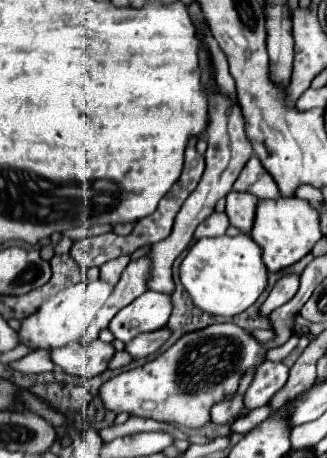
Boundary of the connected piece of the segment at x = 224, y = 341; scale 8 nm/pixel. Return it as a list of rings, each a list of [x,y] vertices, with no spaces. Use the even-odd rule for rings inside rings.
[[[213,324],[203,330],[185,334],[181,340],[177,340],[167,352],[163,352],[153,362],[111,378],[109,382],[101,386],[99,396],[105,408],[117,414],[129,412],[131,416],[153,418],[159,422],[179,422],[181,426],[187,426],[187,428],[201,428],[209,422],[209,408],[215,402],[223,400],[225,394],[233,394],[239,386],[243,372],[253,366],[259,366],[265,358],[265,352],[267,350],[247,330],[235,324]]]

